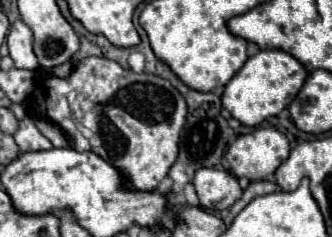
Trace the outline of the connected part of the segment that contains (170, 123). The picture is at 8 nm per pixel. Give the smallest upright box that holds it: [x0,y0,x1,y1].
[34,58,188,190]

